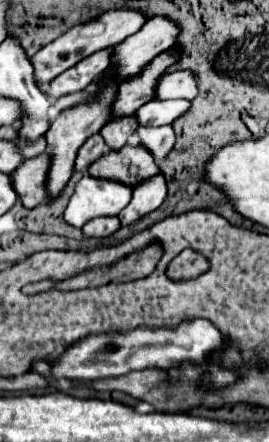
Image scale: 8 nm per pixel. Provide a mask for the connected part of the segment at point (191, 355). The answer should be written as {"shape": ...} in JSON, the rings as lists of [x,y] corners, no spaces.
{"shape":[[[191,321],[183,323],[177,329],[133,329],[125,335],[103,335],[89,337],[87,341],[79,341],[75,349],[63,353],[59,363],[51,367],[57,379],[75,377],[75,379],[99,379],[111,375],[123,375],[135,369],[145,369],[147,365],[157,365],[159,369],[169,369],[179,365],[179,361],[195,361],[203,363],[205,357],[223,345],[223,335],[209,321]]]}

